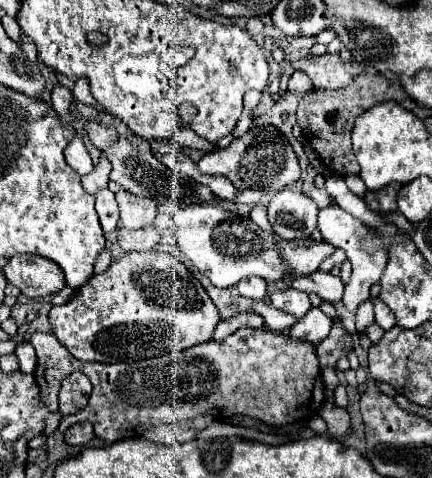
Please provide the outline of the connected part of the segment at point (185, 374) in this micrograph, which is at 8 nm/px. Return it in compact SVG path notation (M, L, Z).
M240 327L224 341L210 339L186 351L140 363L82 363L50 333L34 333L30 343L38 355L34 377L48 411L58 411L60 381L72 371L84 371L94 385L86 409L62 417L58 431L64 433L74 423L90 421L96 435L108 443L138 437L148 427L188 421L204 413L216 421L226 421L232 415L248 415L264 423L268 421L268 425L308 421L318 415L326 399L316 347L308 341L290 339L266 329Z

